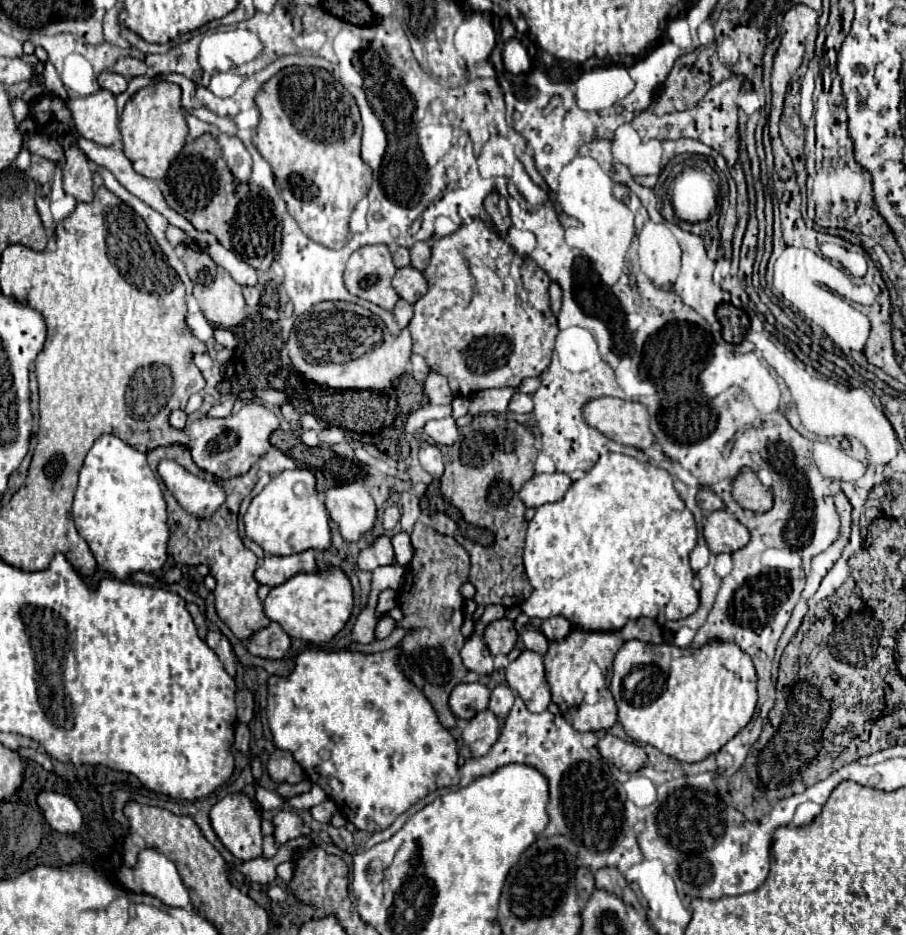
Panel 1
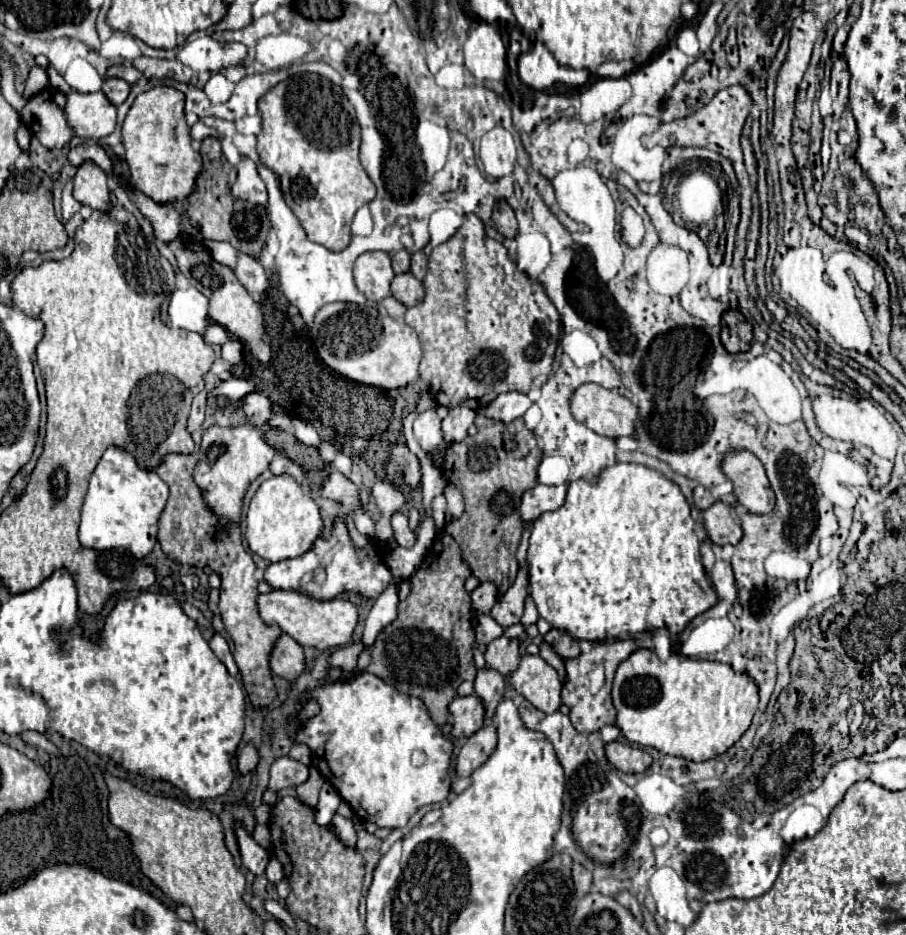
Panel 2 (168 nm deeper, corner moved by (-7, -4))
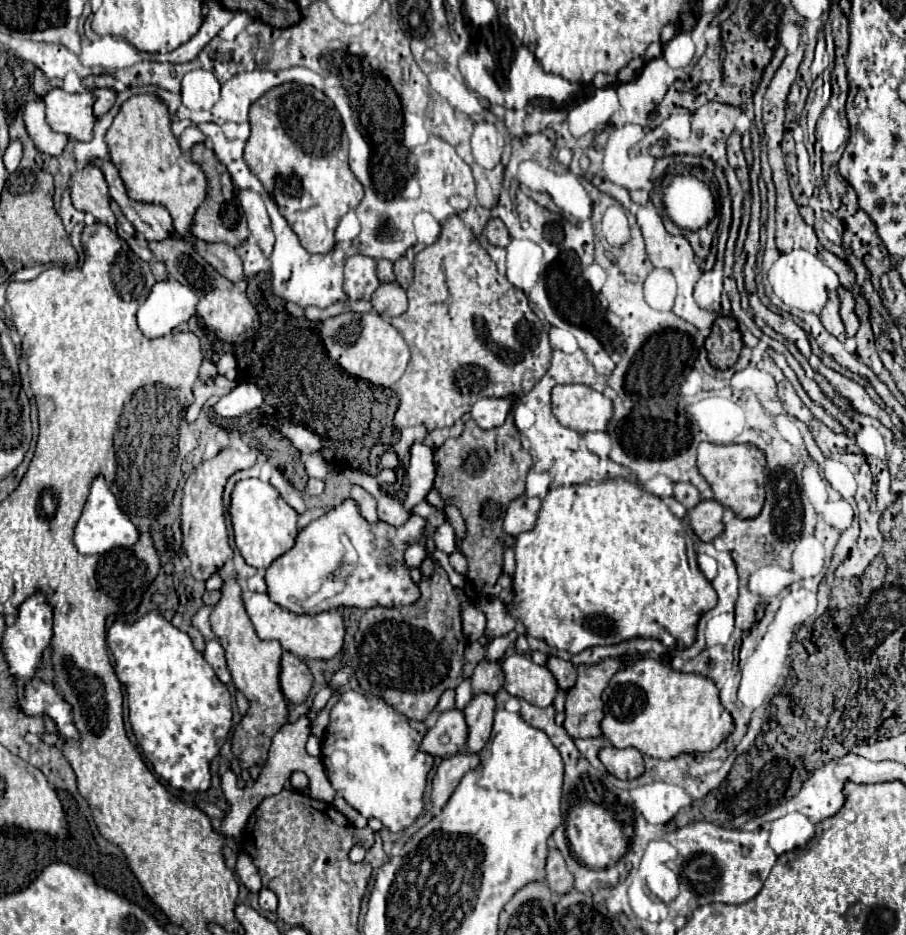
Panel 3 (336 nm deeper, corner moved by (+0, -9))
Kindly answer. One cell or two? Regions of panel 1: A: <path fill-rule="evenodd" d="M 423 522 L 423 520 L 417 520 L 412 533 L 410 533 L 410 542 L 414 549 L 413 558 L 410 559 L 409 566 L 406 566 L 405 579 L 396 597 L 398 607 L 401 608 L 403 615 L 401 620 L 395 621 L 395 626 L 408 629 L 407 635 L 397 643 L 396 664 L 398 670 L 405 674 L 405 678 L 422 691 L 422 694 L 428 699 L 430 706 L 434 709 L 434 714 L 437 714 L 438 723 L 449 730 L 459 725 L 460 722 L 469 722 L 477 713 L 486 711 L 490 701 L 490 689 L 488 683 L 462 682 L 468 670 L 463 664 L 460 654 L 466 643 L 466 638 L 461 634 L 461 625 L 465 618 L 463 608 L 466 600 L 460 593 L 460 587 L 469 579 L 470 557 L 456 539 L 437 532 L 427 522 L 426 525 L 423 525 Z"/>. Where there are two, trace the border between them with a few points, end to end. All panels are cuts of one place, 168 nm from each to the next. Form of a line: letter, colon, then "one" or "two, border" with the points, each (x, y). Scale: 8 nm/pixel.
A: two, border (462, 682), (450, 691), (447, 700), (450, 710), (460, 721)

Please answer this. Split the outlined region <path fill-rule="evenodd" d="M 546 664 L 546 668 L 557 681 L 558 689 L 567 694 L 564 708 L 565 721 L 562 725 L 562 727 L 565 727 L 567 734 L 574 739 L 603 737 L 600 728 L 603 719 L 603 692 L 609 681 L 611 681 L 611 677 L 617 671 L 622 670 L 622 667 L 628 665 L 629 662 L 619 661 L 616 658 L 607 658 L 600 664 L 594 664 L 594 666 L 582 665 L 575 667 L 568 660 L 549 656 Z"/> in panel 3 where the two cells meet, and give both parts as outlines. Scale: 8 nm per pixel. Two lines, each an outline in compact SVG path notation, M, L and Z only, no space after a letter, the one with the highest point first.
M549 656L546 664L546 668L548 668L555 677L555 681L557 681L558 689L569 693L569 690L573 689L577 681L578 672L576 667L570 661L556 658L555 656Z
M607 658L600 662L600 664L594 664L594 666L582 665L576 667L576 671L578 672L577 681L573 689L570 689L569 693L566 693L566 704L564 708L565 721L562 725L571 738L585 739L603 737L600 728L601 720L603 719L603 692L607 688L609 681L611 681L611 677L628 664L628 661Z

